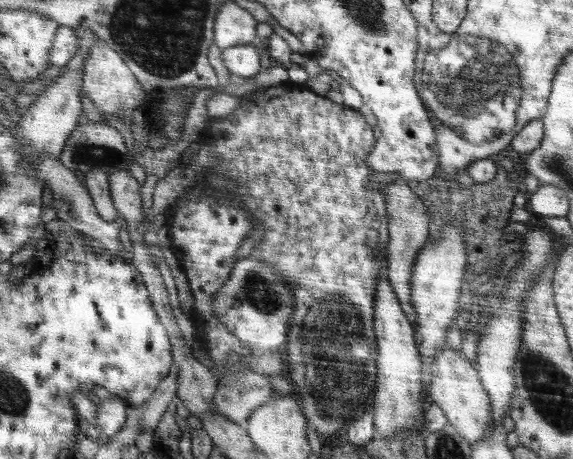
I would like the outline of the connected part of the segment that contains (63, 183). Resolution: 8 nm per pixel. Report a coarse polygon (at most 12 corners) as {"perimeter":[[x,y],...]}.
{"perimeter":[[45,154],[40,178],[57,218],[124,258],[122,220],[99,214],[94,197],[60,156]]}

